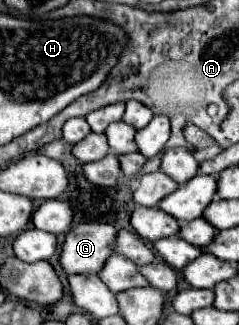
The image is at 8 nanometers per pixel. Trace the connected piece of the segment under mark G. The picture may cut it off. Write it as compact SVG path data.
M81 223L73 227L61 247L61 269L67 275L95 275L103 267L103 261L113 255L111 241L115 233L117 229L109 223Z

